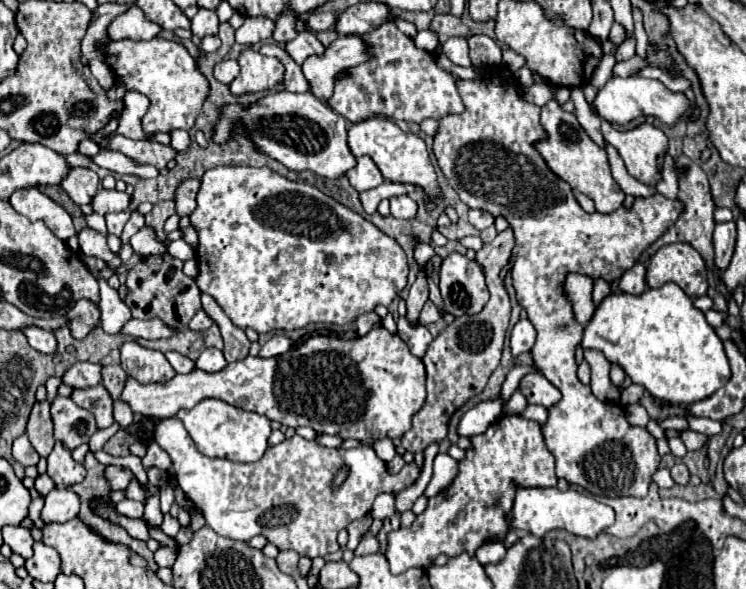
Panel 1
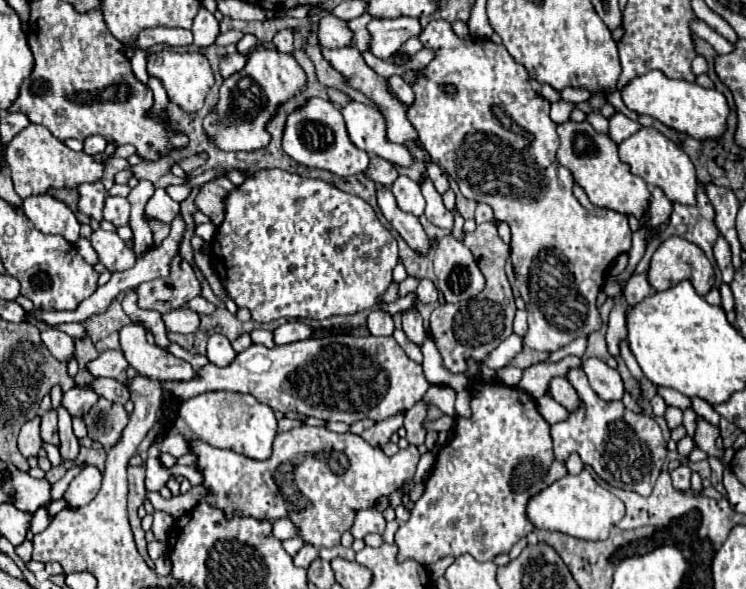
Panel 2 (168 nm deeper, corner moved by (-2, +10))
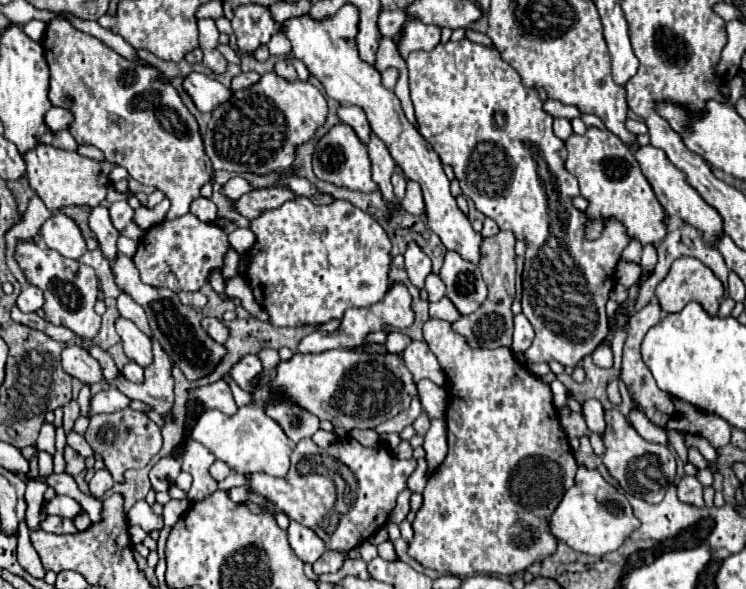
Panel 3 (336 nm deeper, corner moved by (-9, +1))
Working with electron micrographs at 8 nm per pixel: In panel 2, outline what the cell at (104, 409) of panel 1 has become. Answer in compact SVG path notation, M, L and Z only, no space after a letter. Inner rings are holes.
M99 398L99 402L85 416L87 436L91 440L99 440L105 448L111 448L119 440L127 418L129 416L121 404Z

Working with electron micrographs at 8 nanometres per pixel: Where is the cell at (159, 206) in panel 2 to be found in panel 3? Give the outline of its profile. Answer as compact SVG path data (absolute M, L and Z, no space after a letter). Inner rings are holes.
M56 19L48 23L44 35L44 53L50 65L50 101L56 107L66 107L74 113L74 123L70 133L78 143L88 143L98 147L106 161L120 165L128 175L144 185L160 189L168 199L170 208L165 219L176 219L190 211L190 203L200 197L200 189L212 181L214 169L212 161L204 153L204 143L200 127L194 115L182 103L178 91L160 79L160 69L154 65L140 65L118 55L114 49L106 47L100 39L74 29L66 19Z

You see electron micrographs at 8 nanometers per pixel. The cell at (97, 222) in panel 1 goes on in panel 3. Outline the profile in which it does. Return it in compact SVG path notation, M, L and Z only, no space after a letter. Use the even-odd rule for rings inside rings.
M122 235L122 237L118 239L118 253L132 257L132 255L136 253L136 245L138 245L136 241L132 241L132 239L128 239L128 237Z

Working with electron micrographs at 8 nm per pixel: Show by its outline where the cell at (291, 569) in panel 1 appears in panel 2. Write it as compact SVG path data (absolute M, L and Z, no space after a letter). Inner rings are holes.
M305 544L305 546L293 556L293 564L295 564L295 566L301 566L301 568L307 568L307 566L317 558L317 554L319 554L319 550L317 550L315 546Z

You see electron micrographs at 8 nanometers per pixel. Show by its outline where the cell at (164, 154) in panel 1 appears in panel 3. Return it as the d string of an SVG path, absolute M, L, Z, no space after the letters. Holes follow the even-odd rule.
M38 145L36 149L26 153L26 177L30 179L30 187L40 195L48 209L58 211L66 205L88 205L96 207L104 201L106 191L110 187L108 173L114 167L108 161L92 161L76 151L56 149L52 145Z

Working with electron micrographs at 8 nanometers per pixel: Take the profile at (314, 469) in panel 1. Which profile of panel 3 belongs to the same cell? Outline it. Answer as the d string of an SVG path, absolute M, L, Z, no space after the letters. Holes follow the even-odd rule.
M352 437L338 439L328 449L320 449L312 439L302 439L292 451L292 467L286 477L258 473L248 481L250 489L264 495L278 511L310 527L328 549L350 551L388 523L396 497L406 489L406 479L414 469L416 459L400 461L384 447L364 447Z

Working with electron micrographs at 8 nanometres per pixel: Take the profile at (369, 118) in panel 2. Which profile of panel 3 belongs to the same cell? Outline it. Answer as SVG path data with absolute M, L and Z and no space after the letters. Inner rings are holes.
M340 105L338 107L338 117L340 117L342 123L350 125L364 143L368 143L368 139L370 139L370 125L368 125L368 119L366 119L366 115L364 115L364 111L360 107Z

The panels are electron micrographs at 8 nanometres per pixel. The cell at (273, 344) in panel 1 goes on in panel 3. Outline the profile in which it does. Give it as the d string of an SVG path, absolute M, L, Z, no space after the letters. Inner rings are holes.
M390 283L388 293L384 295L384 299L368 309L348 309L344 313L344 317L340 319L340 327L334 333L328 331L312 331L308 337L302 339L302 343L298 345L300 353L322 353L322 351L330 351L330 349L356 349L366 345L366 337L370 333L382 331L386 325L390 325L392 329L406 329L414 323L414 311L412 311L412 297L406 289L404 283Z

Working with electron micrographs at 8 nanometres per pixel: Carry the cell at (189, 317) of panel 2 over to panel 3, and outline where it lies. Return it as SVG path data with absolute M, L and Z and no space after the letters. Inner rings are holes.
M204 317L204 321L202 321L202 325L204 325L204 329L206 329L206 333L216 341L216 343L226 343L226 339L228 339L228 335L230 335L230 331L228 331L228 327L220 321L220 319L212 319L212 317Z

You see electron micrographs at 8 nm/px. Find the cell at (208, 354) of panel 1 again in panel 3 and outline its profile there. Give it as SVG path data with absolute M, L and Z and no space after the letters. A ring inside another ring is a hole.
M246 355L240 363L234 365L232 379L238 383L240 389L248 391L248 383L252 383L252 379L256 379L256 375L260 375L260 371L264 371L260 359L256 355Z

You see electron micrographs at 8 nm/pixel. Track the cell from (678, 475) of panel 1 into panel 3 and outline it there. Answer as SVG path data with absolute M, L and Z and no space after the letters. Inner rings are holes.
M684 477L678 483L678 499L684 503L690 503L694 507L704 507L704 499L702 499L702 483L696 477Z

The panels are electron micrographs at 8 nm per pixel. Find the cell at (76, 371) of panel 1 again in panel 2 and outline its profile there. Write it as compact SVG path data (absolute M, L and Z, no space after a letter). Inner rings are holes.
M105 350L101 352L97 358L93 358L91 362L85 364L85 370L91 376L107 376L107 378L117 378L117 380L125 380L125 368L127 368L127 360L123 358L121 350Z

